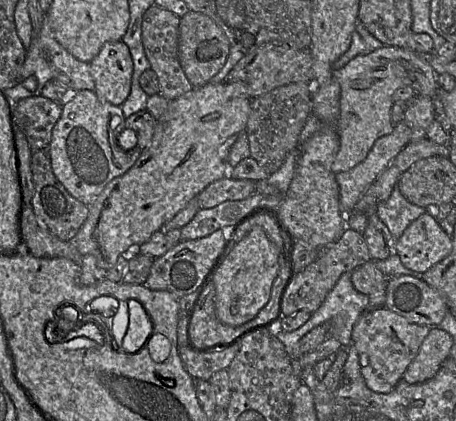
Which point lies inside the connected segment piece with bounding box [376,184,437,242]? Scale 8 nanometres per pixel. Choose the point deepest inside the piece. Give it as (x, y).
(397, 213)

